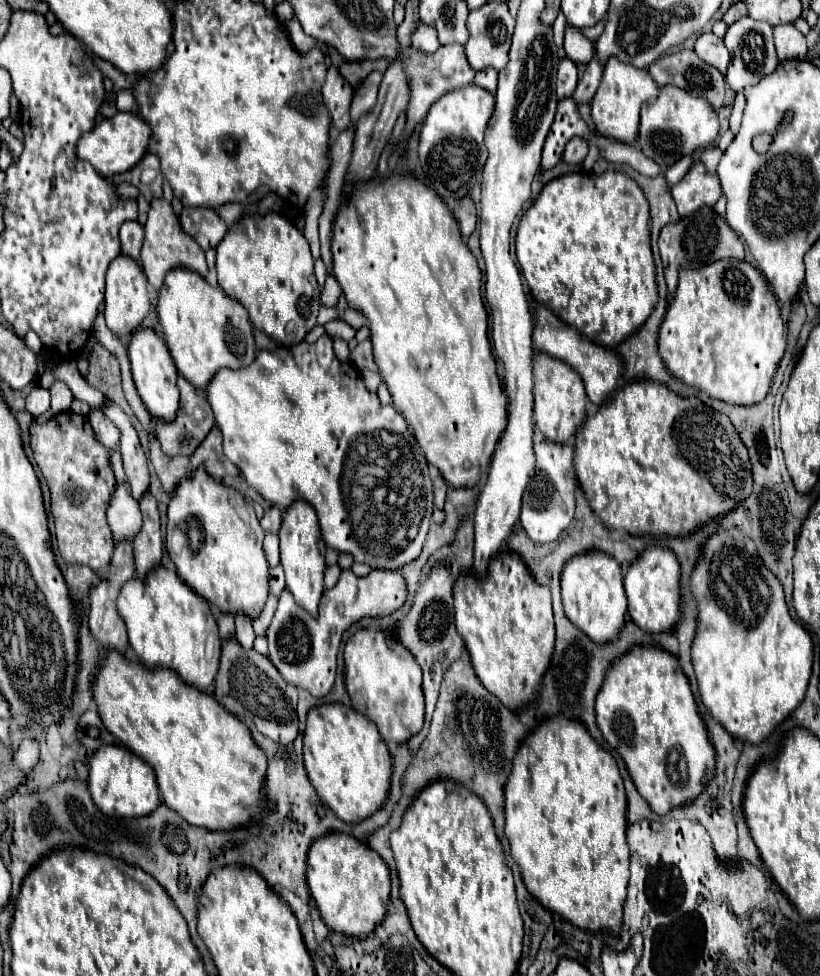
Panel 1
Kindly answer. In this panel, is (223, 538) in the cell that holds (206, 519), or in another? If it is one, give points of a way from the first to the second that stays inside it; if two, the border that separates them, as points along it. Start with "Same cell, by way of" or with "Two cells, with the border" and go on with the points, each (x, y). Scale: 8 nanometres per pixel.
Same cell, by way of (218, 523)

